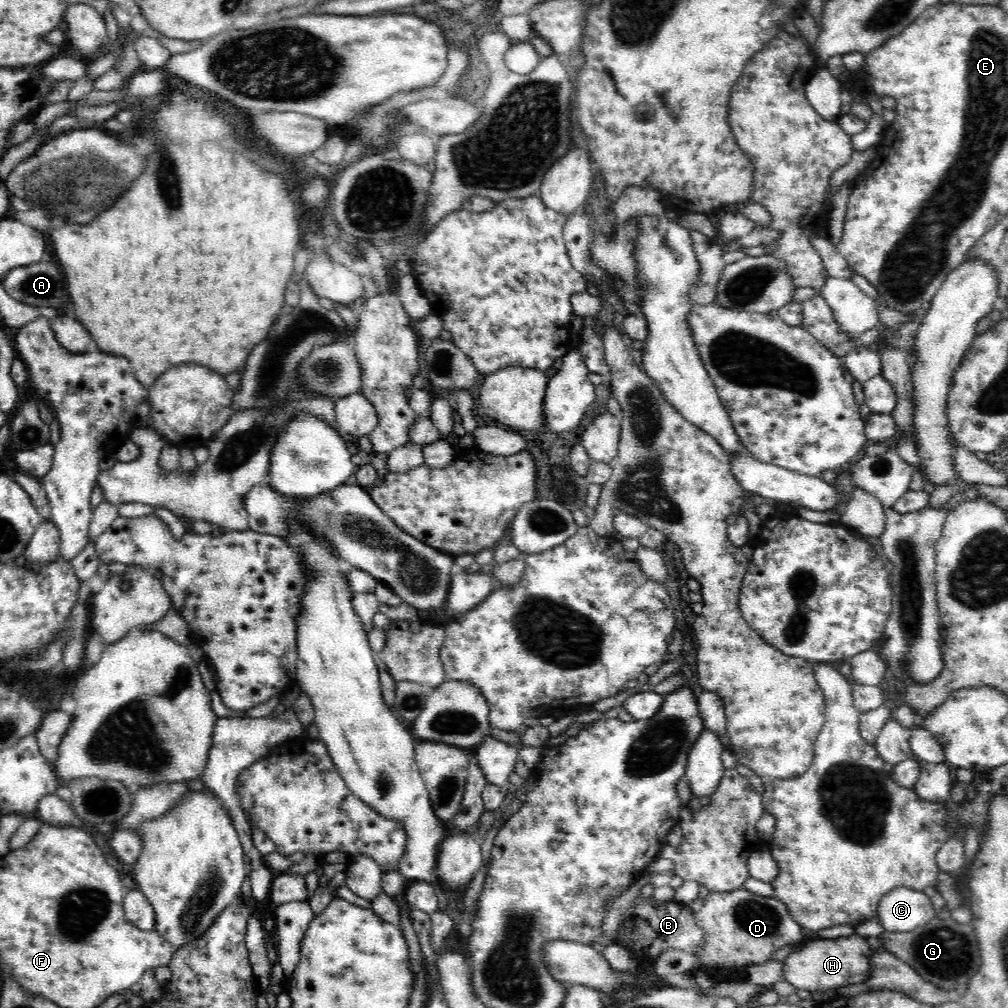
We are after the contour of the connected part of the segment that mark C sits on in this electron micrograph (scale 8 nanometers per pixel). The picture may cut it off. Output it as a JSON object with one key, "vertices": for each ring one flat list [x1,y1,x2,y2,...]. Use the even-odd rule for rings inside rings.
{"vertices":[[902,886,882,897,876,920,884,931,909,932,922,927,935,914,930,897,923,891]]}

